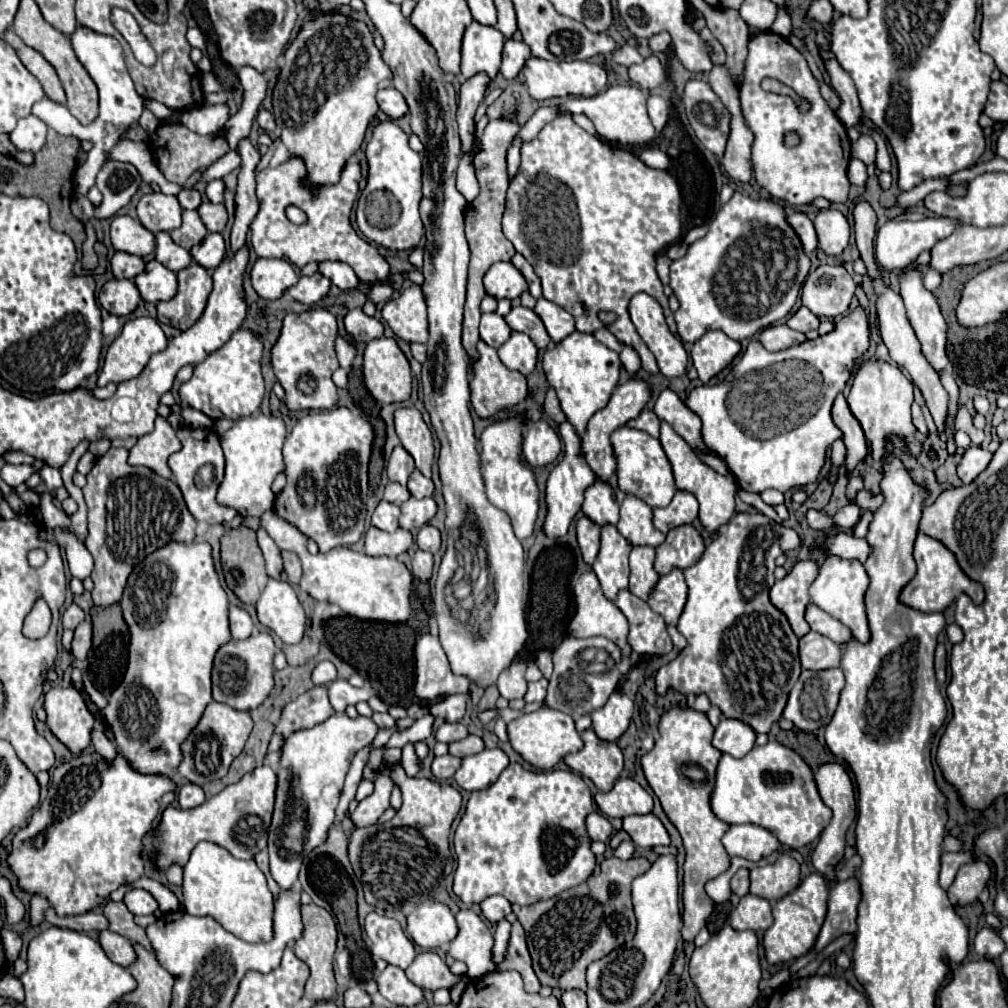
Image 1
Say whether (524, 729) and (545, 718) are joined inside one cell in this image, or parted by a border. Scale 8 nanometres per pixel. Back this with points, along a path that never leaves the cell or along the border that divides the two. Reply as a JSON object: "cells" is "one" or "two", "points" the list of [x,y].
{"cells":"one","points":[[527,729]]}

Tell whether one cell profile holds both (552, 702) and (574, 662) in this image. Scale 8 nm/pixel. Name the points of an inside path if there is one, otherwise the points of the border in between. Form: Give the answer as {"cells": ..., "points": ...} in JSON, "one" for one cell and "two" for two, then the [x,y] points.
{"cells":"one","points":[[560,697]]}

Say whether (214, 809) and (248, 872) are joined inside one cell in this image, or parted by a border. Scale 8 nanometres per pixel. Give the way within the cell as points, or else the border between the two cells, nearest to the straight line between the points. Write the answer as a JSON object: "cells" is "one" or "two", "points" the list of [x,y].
{"cells":"two","points":[[183,867],[186,861],[189,861],[191,852],[200,841],[214,842],[226,848],[233,856],[240,859],[254,859]]}

